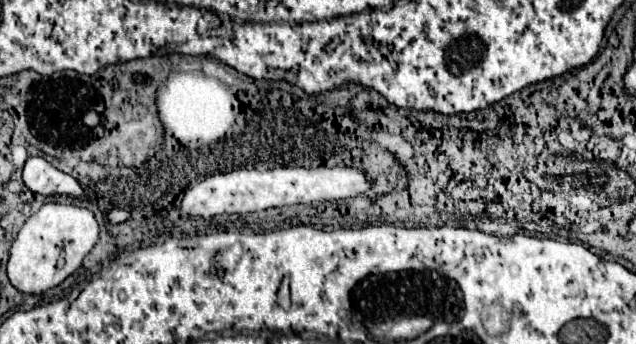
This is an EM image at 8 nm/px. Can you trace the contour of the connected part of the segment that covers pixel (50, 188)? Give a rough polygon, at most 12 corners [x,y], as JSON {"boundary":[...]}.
{"boundary":[[42,156],[28,158],[22,178],[42,196],[86,198],[76,178]]}

